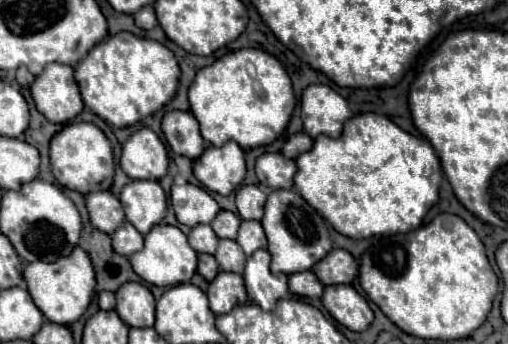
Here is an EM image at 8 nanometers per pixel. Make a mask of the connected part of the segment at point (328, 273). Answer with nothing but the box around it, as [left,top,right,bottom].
[312,249,358,285]

